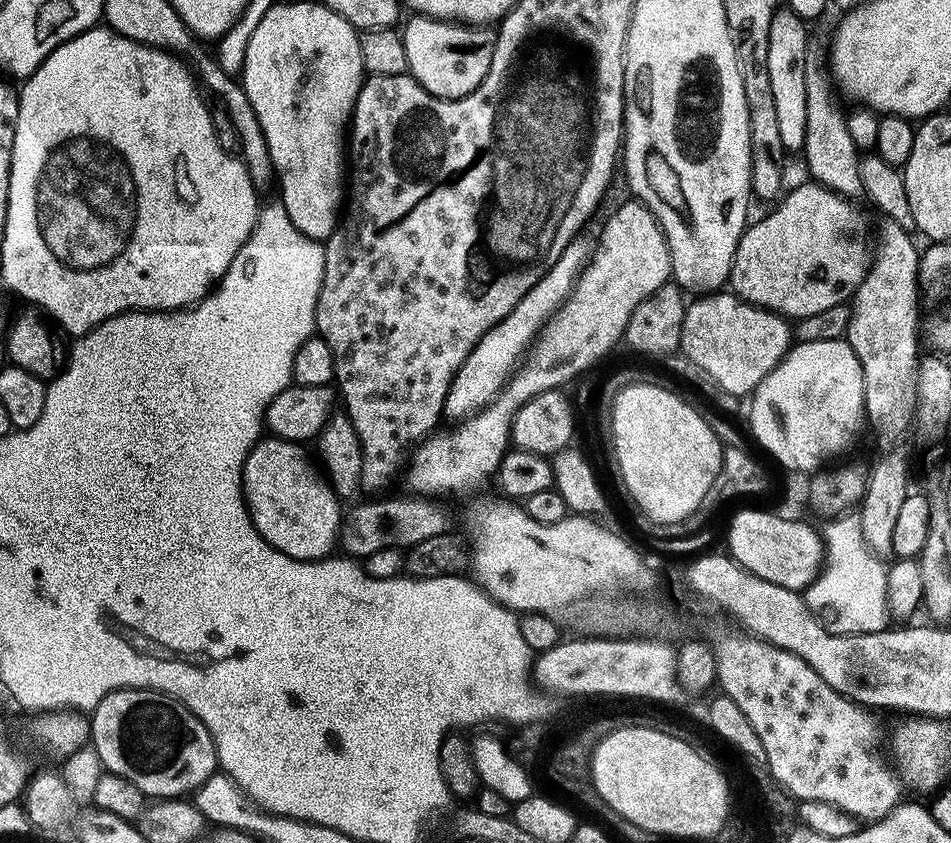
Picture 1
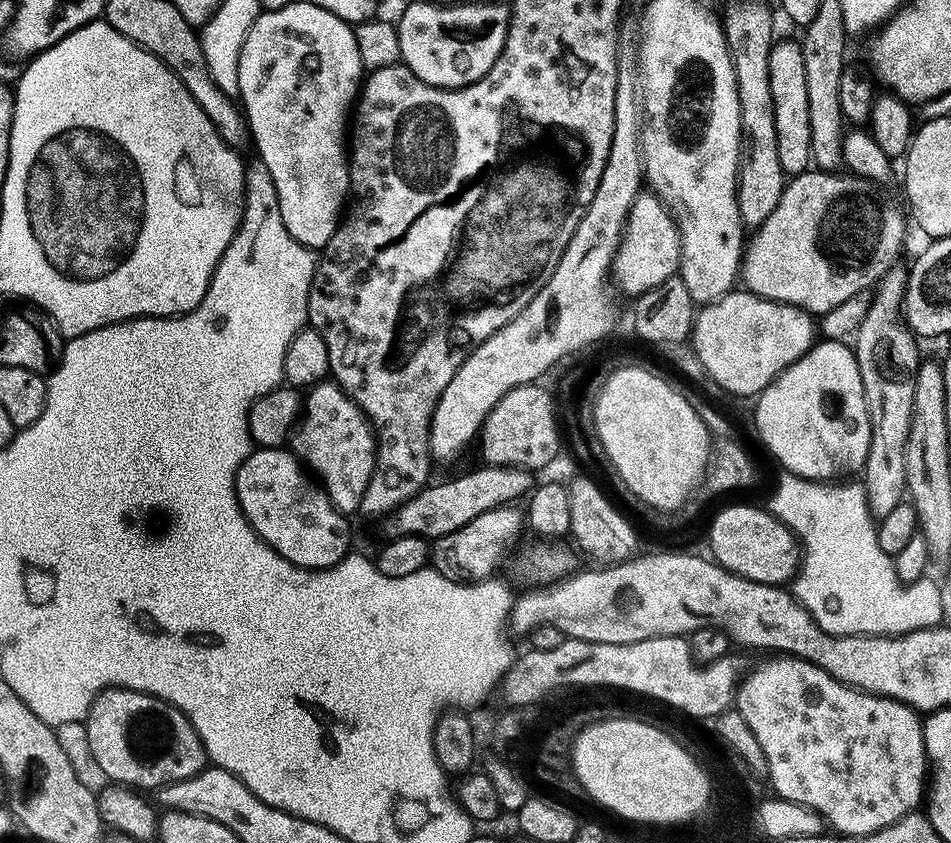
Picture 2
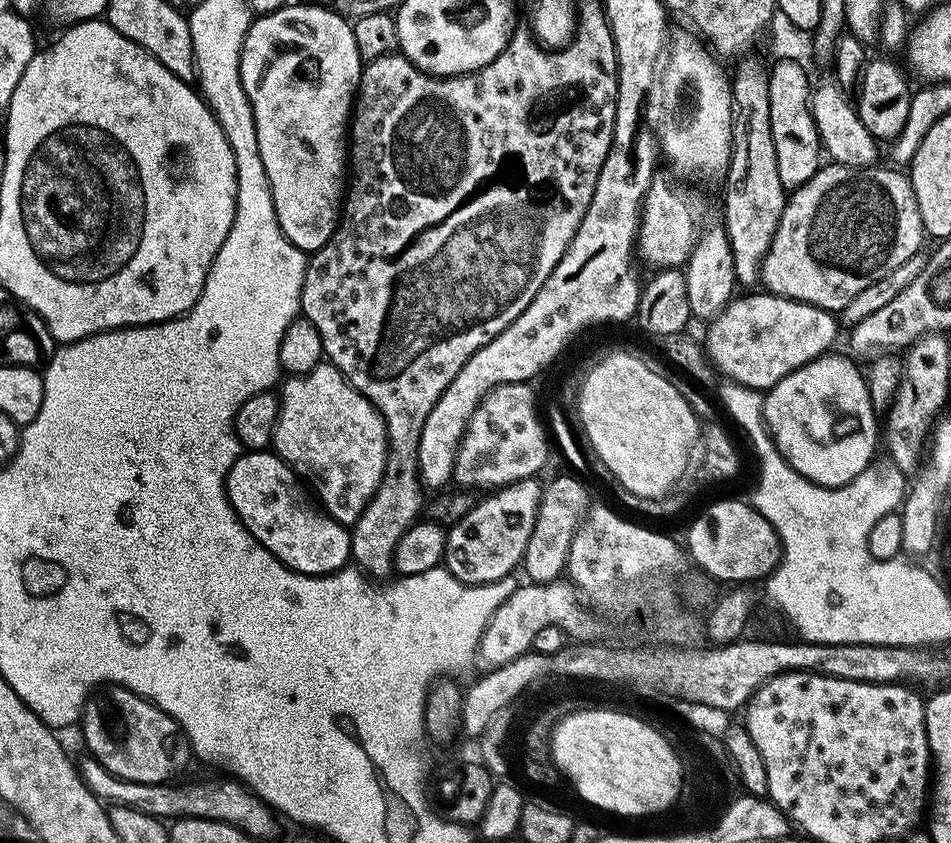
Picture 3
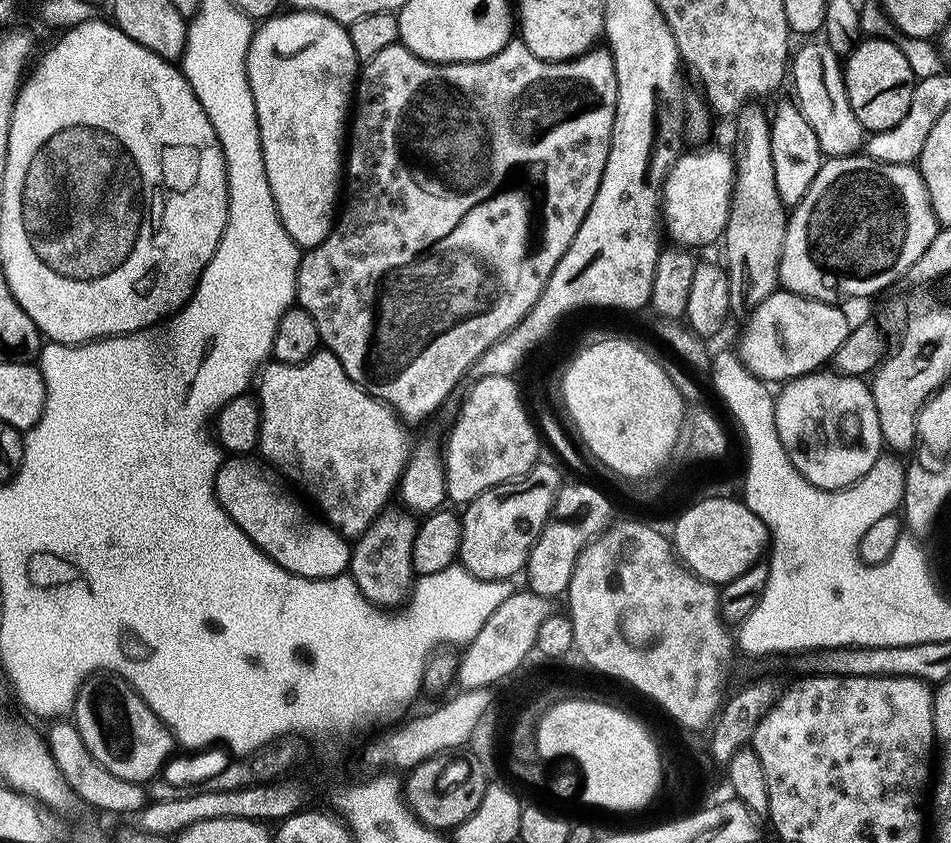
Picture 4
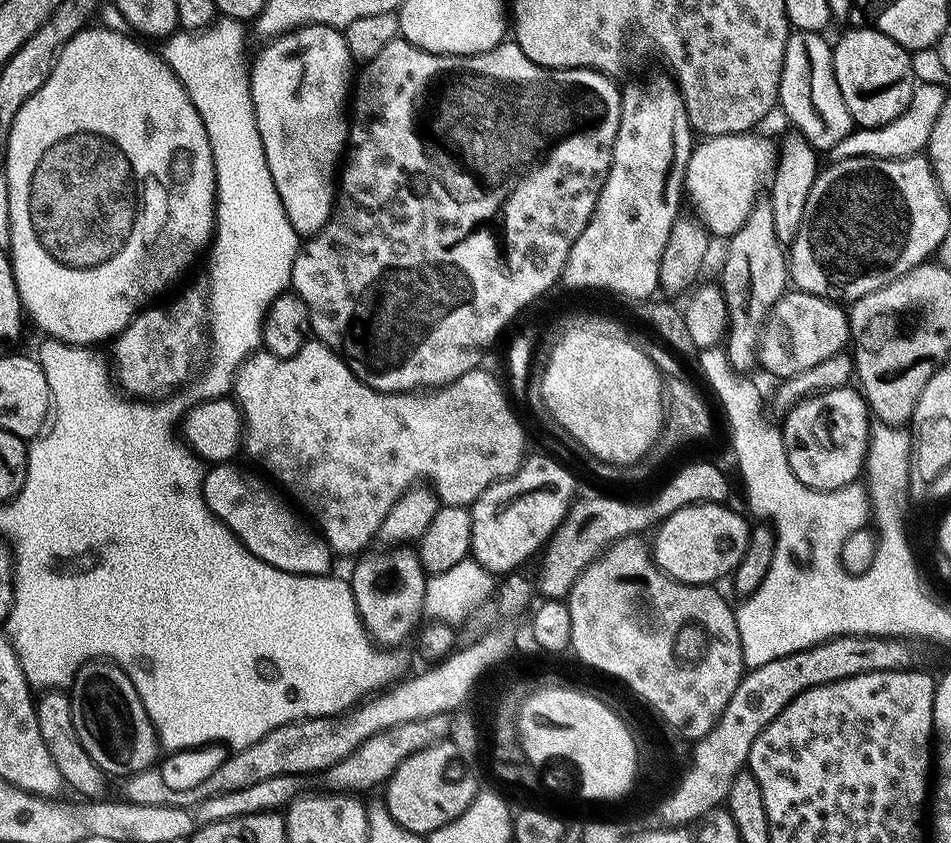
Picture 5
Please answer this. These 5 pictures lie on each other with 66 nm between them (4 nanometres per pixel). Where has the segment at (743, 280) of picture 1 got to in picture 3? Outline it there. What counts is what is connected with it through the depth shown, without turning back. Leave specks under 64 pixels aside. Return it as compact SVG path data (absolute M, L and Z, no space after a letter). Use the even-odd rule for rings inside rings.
M828 162L787 197L778 230L760 266L760 279L769 293L799 303L813 304L814 307L836 314L856 294L862 293L866 286L874 286L874 282L898 270L906 258L921 251L920 243L926 240L926 233L918 214L912 181L895 167L880 167L851 168L845 164Z

